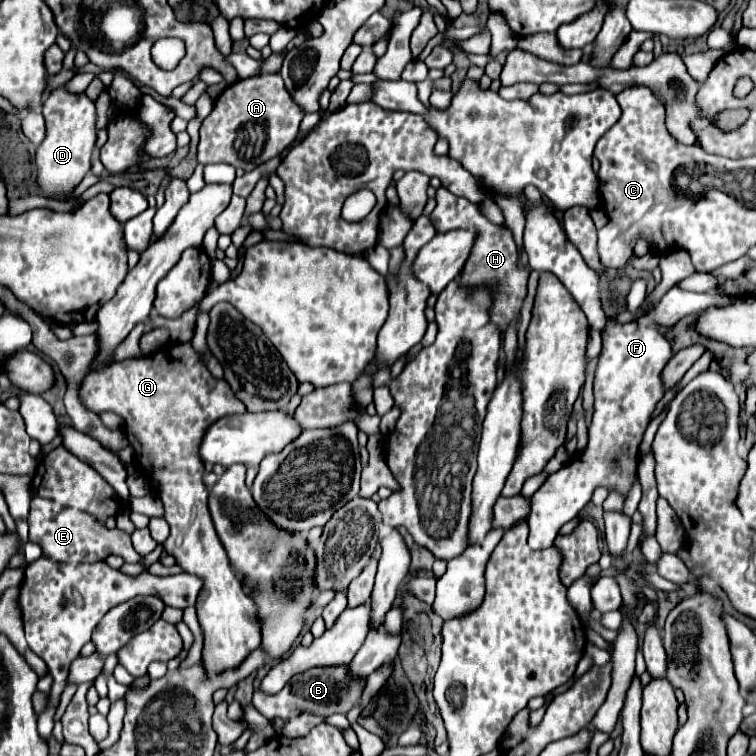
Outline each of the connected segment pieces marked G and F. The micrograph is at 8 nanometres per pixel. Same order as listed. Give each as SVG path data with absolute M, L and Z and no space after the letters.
M176 344L178 346L178 358L172 356L172 350L160 350L152 356L144 358L130 358L122 362L114 362L110 366L104 366L96 372L90 372L84 376L78 388L80 402L92 410L92 412L104 412L110 410L126 420L126 436L130 444L136 450L138 462L152 474L154 480L158 480L158 492L164 502L166 510L166 522L170 524L170 530L174 530L174 546L164 546L168 554L176 558L176 564L182 566L186 572L196 574L204 578L204 590L200 592L196 600L198 610L198 622L202 628L204 644L202 644L202 664L206 672L220 674L230 668L238 668L252 650L256 650L262 642L260 634L260 618L256 604L248 594L244 594L238 578L234 576L226 550L216 536L210 512L208 512L208 488L202 482L204 466L200 466L200 460L196 458L196 446L200 444L200 438L204 436L204 430L216 422L216 418L228 416L228 414L242 414L246 412L246 406L232 394L226 380L214 378L204 362L200 362L198 354L190 344Z
M608 320L604 332L602 356L596 368L594 380L594 418L590 426L590 438L582 456L548 476L546 482L534 492L530 500L528 516L528 546L532 550L544 550L554 544L558 530L578 516L578 512L590 502L596 486L606 486L608 490L618 490L628 494L636 466L642 434L648 426L648 420L664 396L664 384L660 382L660 372L666 362L672 358L668 340L654 328L638 328L632 324L614 324Z

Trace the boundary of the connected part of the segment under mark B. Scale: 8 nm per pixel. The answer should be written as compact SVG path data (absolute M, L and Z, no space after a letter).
M344 664L344 666L314 666L306 672L292 676L292 680L284 686L284 690L272 698L264 698L264 694L260 694L256 690L252 704L268 720L274 720L274 718L290 720L290 718L300 716L302 712L310 712L310 714L328 718L332 714L348 714L360 702L364 688L366 688L366 678L358 678L358 676L354 678L350 674L348 664Z

